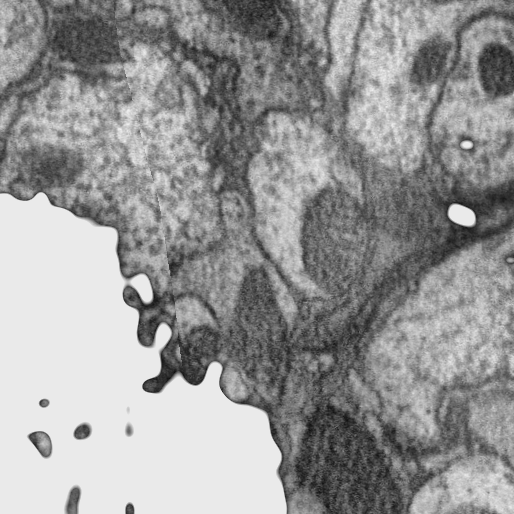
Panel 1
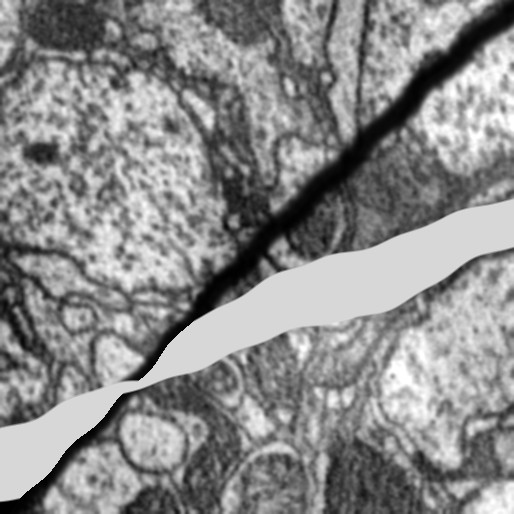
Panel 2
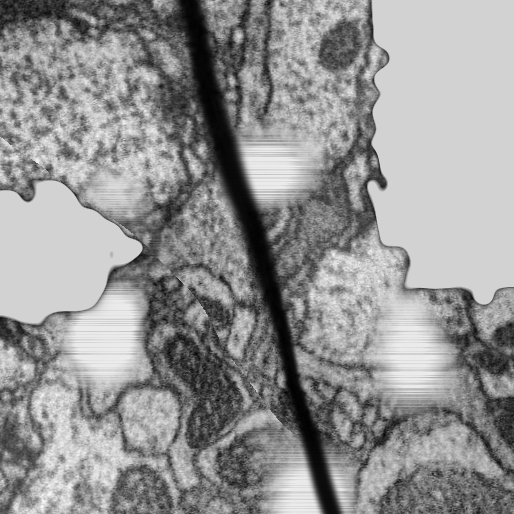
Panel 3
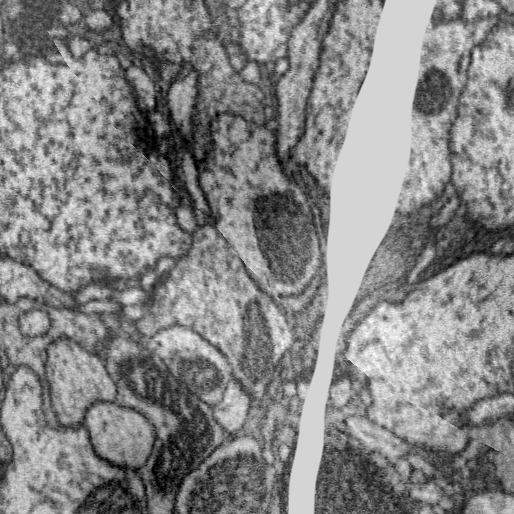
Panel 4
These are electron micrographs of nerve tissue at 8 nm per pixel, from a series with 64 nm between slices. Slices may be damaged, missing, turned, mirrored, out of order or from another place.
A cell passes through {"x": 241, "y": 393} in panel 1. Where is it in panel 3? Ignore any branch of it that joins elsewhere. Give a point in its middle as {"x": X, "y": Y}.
{"x": 245, "y": 319}

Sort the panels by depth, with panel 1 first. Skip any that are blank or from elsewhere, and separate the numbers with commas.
1, 2, 4, 3

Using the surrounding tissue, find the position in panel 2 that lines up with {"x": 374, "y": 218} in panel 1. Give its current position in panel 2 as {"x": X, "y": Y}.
{"x": 353, "y": 189}

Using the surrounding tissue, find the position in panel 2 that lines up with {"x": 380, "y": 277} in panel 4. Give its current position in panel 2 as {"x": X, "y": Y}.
{"x": 368, "y": 236}

